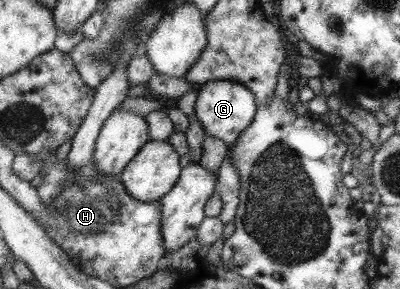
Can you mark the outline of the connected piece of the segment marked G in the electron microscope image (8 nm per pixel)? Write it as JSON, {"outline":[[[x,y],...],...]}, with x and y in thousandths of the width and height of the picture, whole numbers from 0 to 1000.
{"outline":[[[533,273],[510,284],[493,311],[485,353],[485,401],[498,419],[508,464],[543,474],[573,505],[618,443],[638,401],[640,367],[633,322],[600,284]]]}

